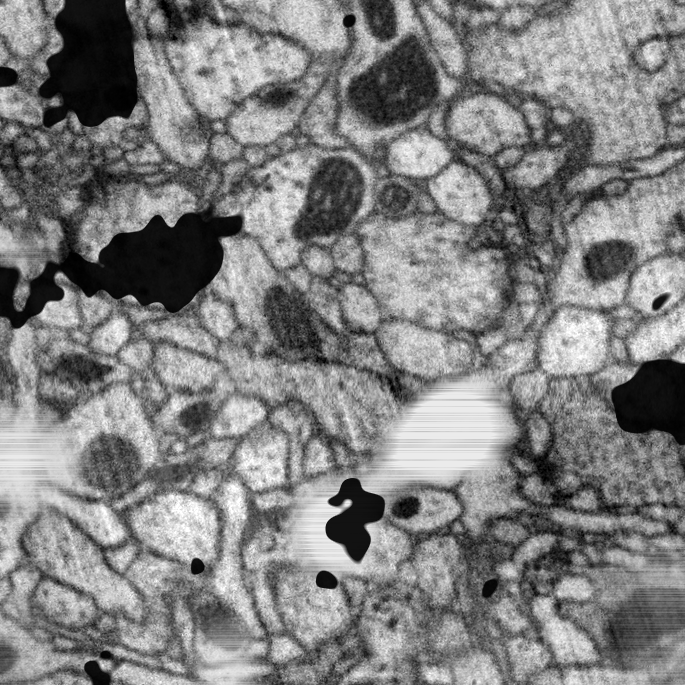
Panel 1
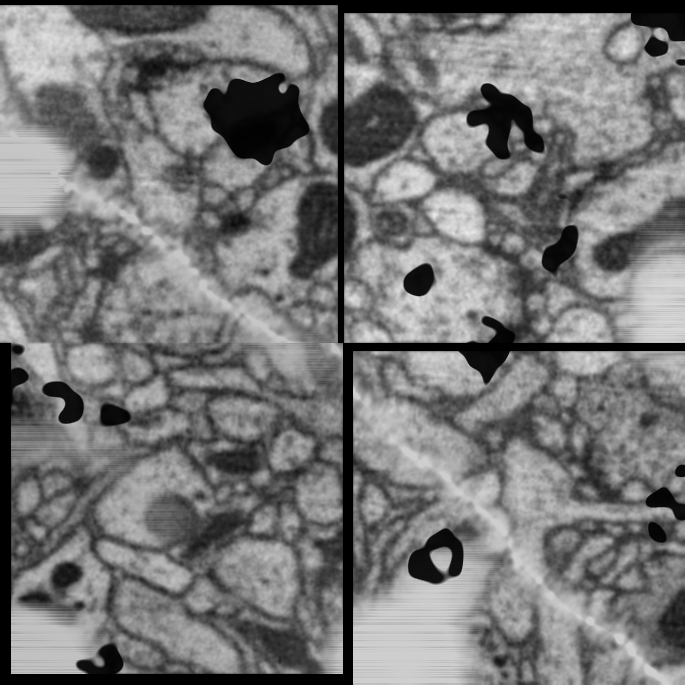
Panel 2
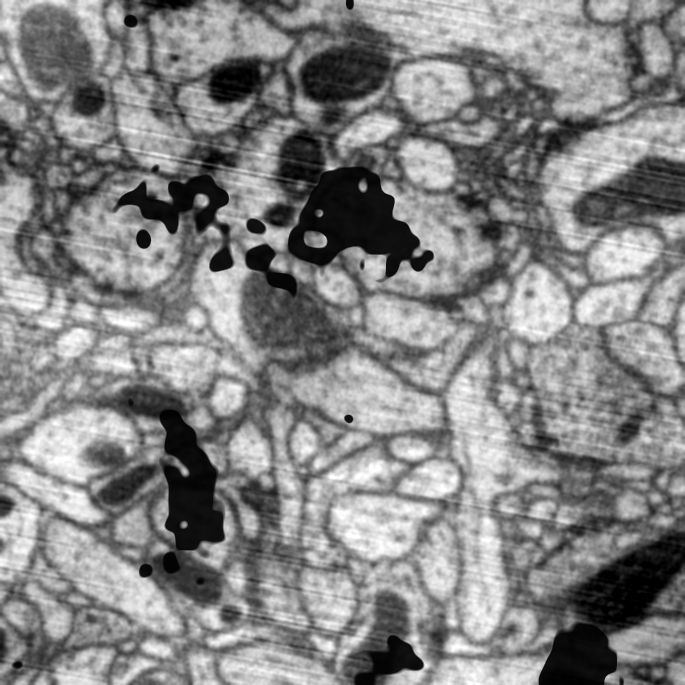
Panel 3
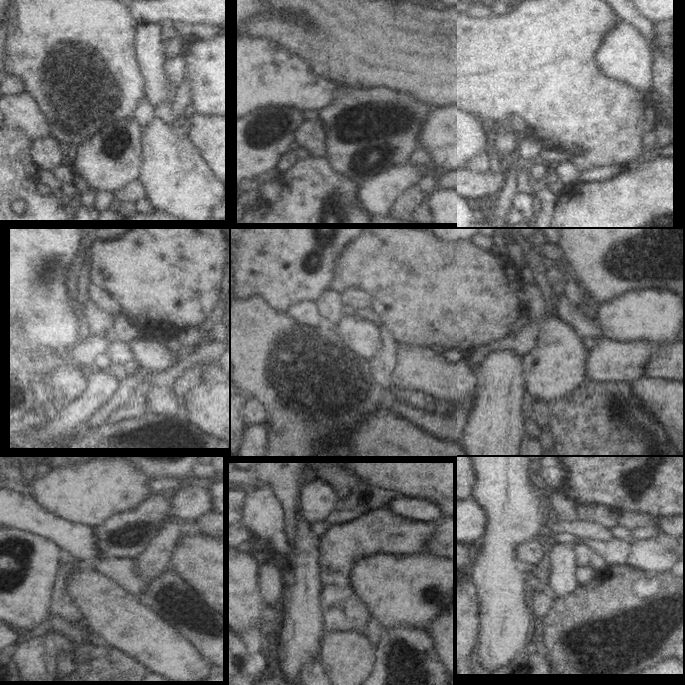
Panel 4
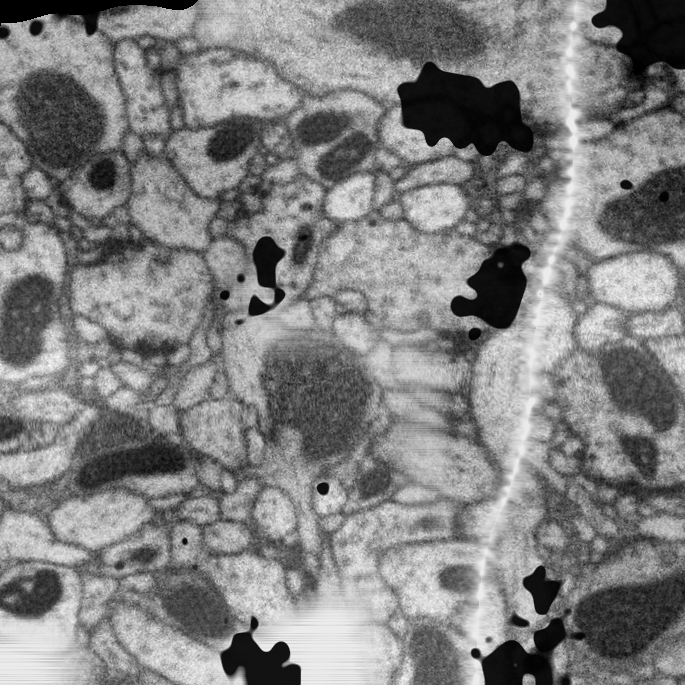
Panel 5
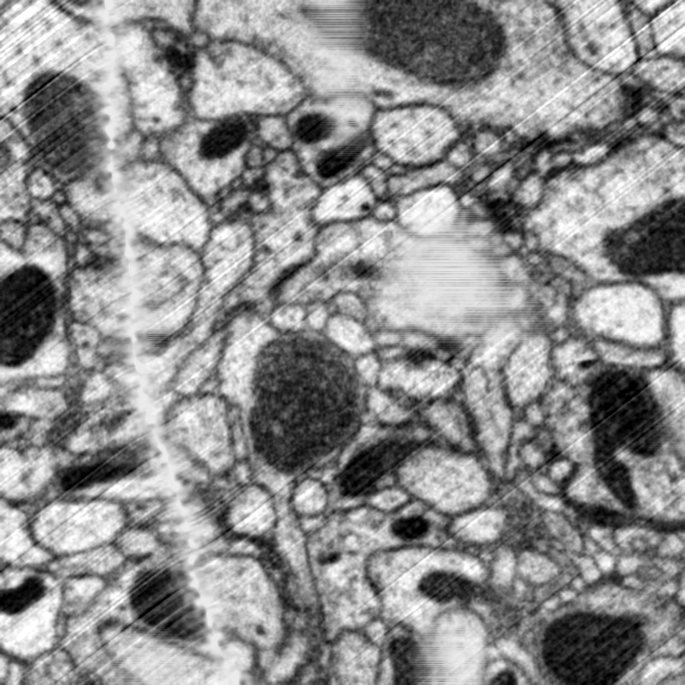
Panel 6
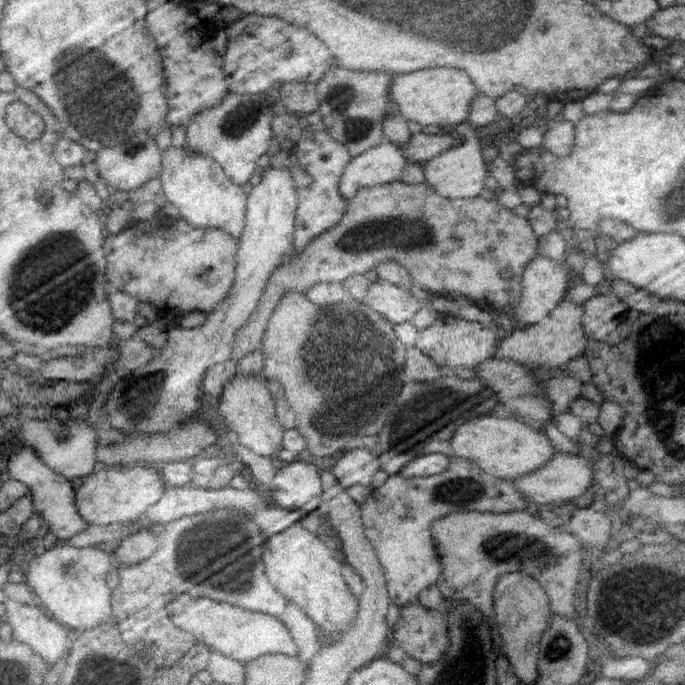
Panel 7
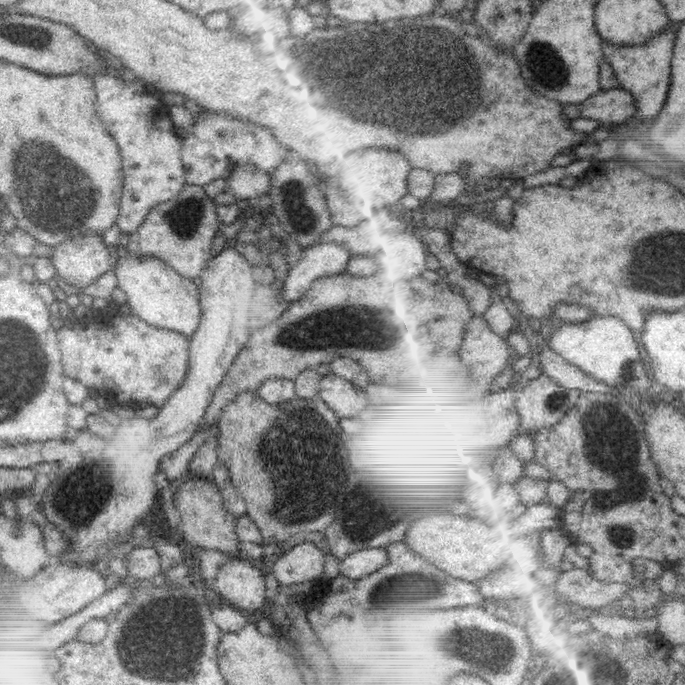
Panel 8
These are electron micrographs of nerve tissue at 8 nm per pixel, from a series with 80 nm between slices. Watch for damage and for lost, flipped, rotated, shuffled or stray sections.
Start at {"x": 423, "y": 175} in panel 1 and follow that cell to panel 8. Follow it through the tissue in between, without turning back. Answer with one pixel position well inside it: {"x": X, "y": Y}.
{"x": 323, "y": 260}

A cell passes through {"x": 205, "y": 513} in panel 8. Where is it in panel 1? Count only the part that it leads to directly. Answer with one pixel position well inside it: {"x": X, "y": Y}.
{"x": 179, "y": 370}

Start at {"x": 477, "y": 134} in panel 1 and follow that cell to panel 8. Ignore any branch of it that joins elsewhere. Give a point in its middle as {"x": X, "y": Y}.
{"x": 372, "y": 178}

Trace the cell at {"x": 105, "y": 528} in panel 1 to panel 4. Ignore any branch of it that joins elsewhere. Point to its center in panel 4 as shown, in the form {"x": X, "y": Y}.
{"x": 0, "y": 508}

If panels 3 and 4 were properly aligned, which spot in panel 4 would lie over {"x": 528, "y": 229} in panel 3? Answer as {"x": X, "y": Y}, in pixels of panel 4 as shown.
{"x": 552, "y": 279}

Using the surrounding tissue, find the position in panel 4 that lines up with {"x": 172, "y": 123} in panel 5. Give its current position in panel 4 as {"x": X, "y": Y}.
{"x": 191, "y": 108}

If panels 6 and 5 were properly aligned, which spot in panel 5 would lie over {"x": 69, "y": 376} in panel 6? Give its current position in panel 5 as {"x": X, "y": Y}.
{"x": 77, "y": 378}

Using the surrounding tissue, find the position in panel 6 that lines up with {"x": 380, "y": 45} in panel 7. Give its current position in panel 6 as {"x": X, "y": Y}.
{"x": 354, "y": 82}

